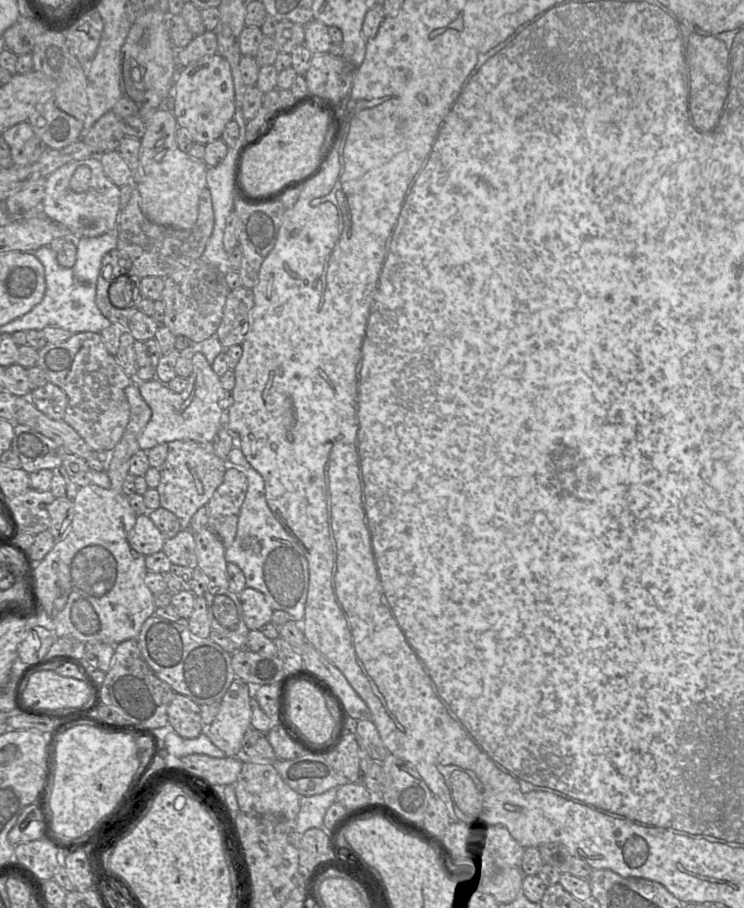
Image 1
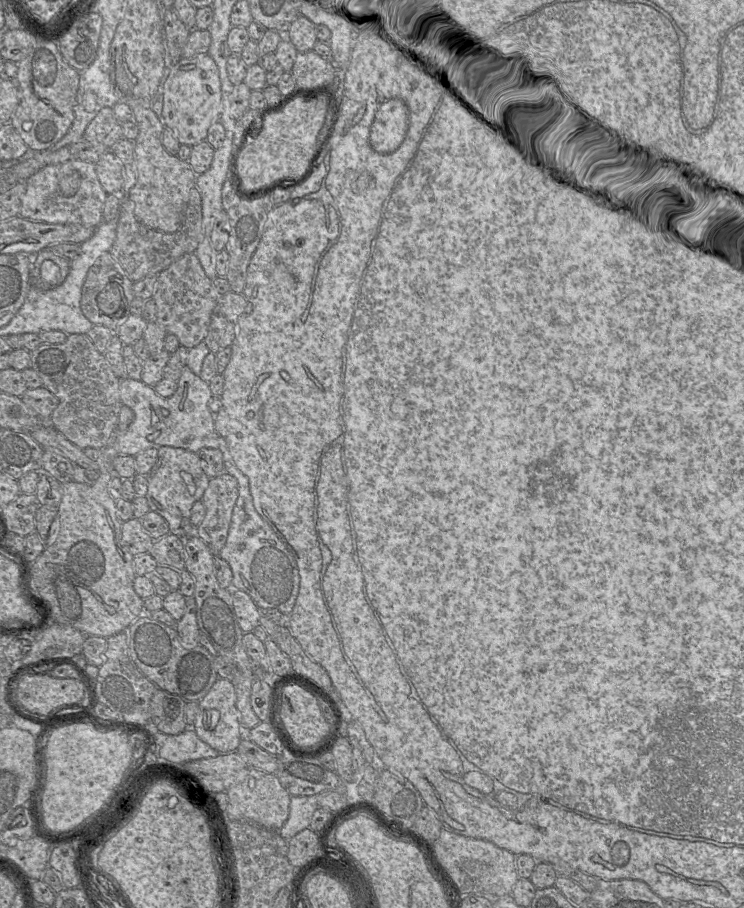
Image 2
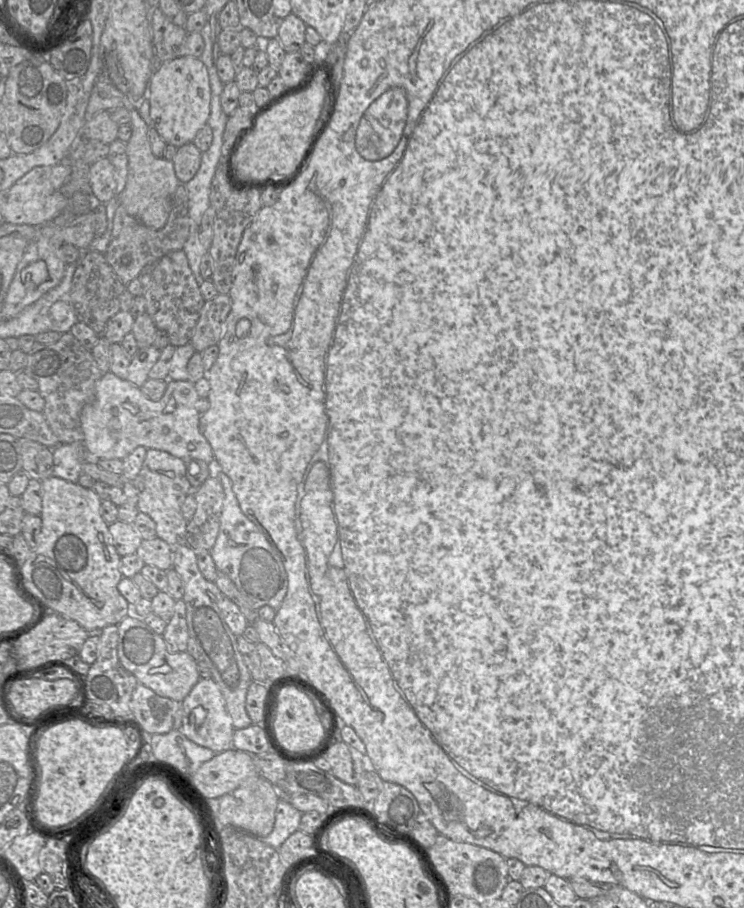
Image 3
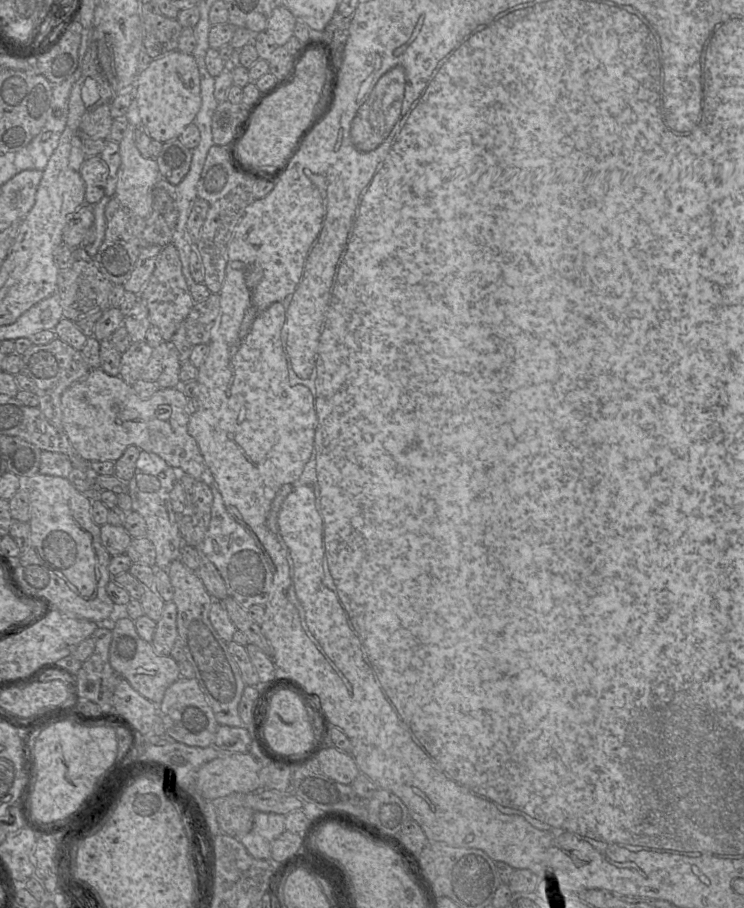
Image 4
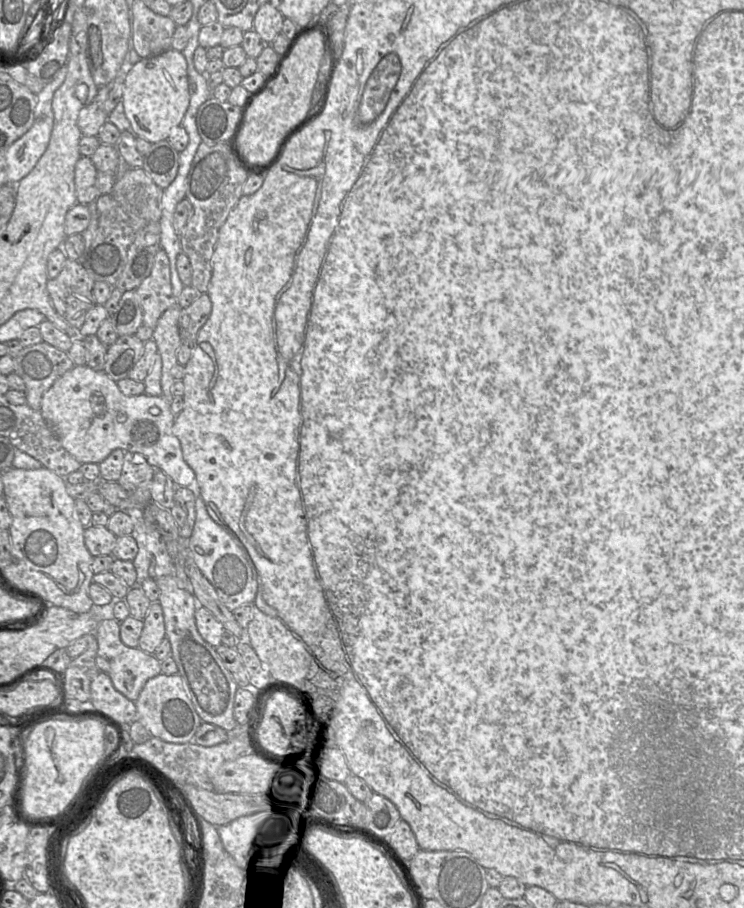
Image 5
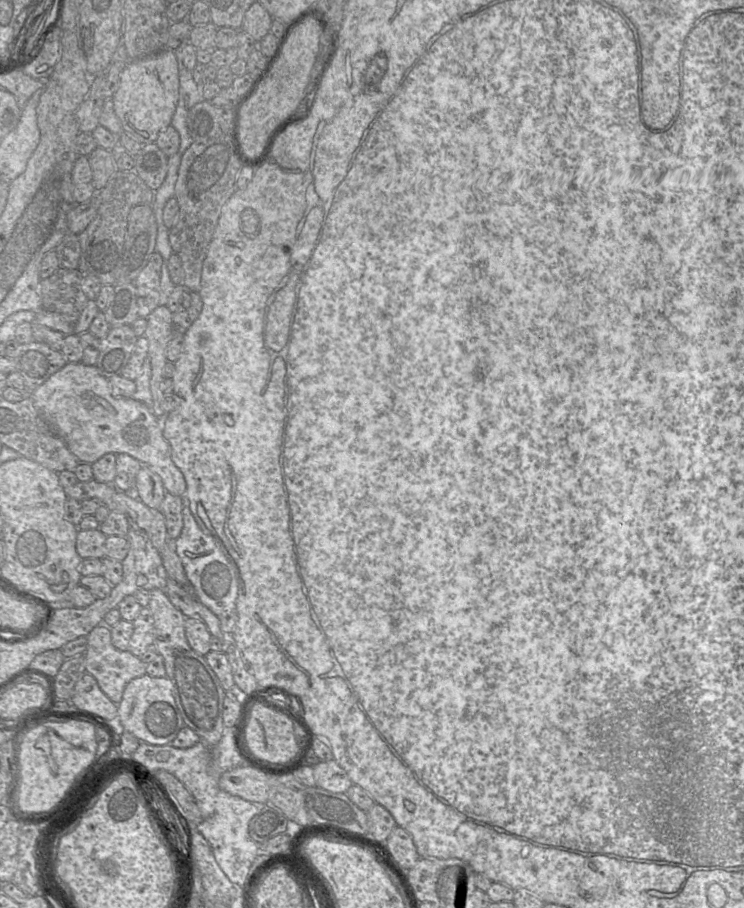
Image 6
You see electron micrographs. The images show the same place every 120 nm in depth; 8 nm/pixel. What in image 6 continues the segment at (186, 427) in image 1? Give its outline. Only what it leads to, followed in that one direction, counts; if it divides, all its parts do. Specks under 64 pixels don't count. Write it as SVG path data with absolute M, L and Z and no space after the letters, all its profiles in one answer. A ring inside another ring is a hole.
M68 362L27 397L80 462L92 464L104 454L125 453L156 473L166 492L184 496L185 478L171 458L170 446L162 430L163 417L156 416L151 406L132 397L114 396L108 379L96 366Z

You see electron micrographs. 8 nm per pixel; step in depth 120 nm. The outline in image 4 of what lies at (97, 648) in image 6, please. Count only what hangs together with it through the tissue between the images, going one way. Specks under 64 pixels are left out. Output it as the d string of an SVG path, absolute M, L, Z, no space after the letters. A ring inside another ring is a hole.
M122 618L115 622L109 648L109 663L113 670L127 680L140 695L160 704L168 687L181 677L179 666L172 657L157 655L151 642L138 635L134 621Z

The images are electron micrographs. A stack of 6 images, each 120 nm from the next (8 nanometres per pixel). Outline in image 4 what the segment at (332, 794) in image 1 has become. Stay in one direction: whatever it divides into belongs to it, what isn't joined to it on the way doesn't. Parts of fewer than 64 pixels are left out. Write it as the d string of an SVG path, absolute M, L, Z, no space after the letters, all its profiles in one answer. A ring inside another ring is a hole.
M255 812L251 831L241 837L240 841L253 857L271 860L272 843L284 831L285 815Z

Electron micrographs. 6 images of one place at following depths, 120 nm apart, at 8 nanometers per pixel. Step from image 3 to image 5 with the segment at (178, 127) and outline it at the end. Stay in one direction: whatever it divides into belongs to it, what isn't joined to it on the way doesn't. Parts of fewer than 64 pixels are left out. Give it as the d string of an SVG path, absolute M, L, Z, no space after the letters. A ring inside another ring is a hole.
M169 49L132 66L124 81L121 103L134 135L156 143L167 140L171 130L181 125L189 101L186 59L182 51Z

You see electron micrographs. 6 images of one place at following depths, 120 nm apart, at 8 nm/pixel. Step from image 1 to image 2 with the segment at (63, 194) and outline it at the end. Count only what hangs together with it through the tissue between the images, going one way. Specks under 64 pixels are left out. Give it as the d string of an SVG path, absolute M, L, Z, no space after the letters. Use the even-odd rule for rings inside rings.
M71 160L61 164L47 165L28 178L25 184L26 192L22 199L19 217L50 224L79 224L95 229L102 223L102 212L108 194L100 184L95 164L82 160ZM75 171L81 176L80 187L74 196L66 197L60 191L60 181Z

